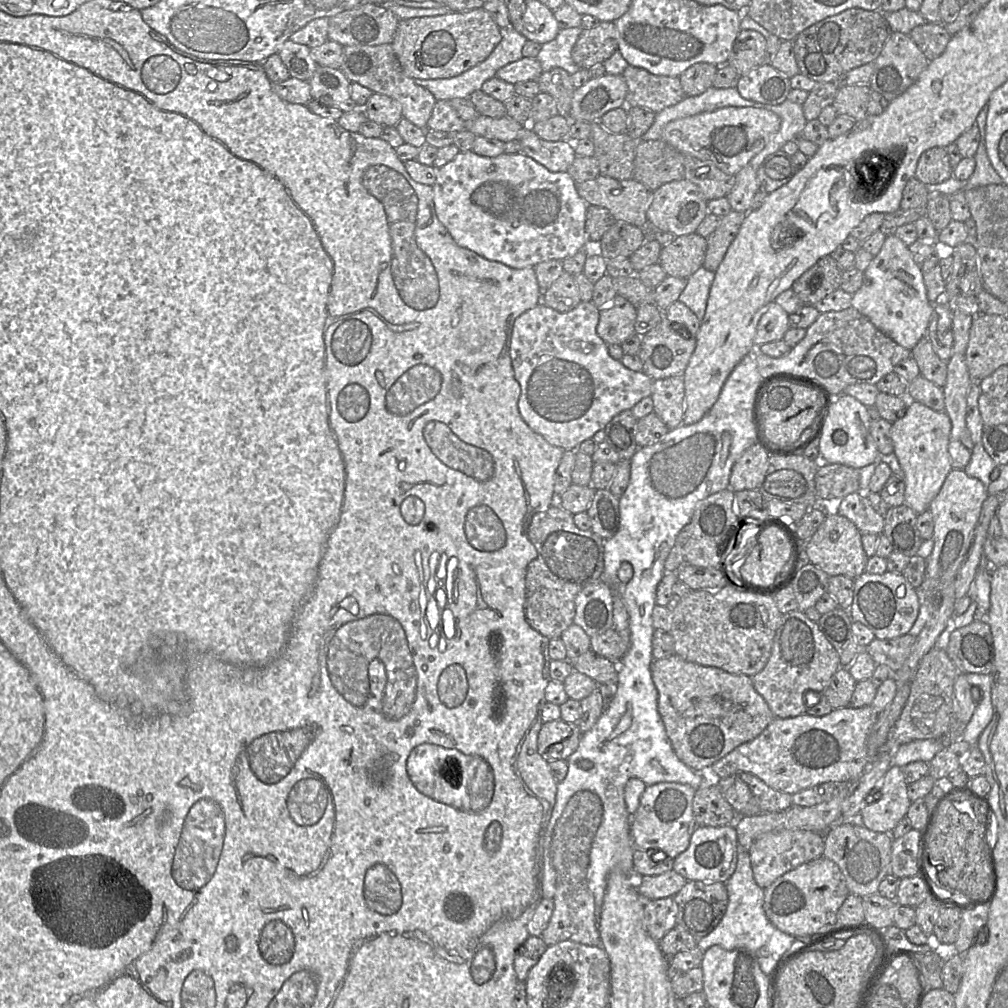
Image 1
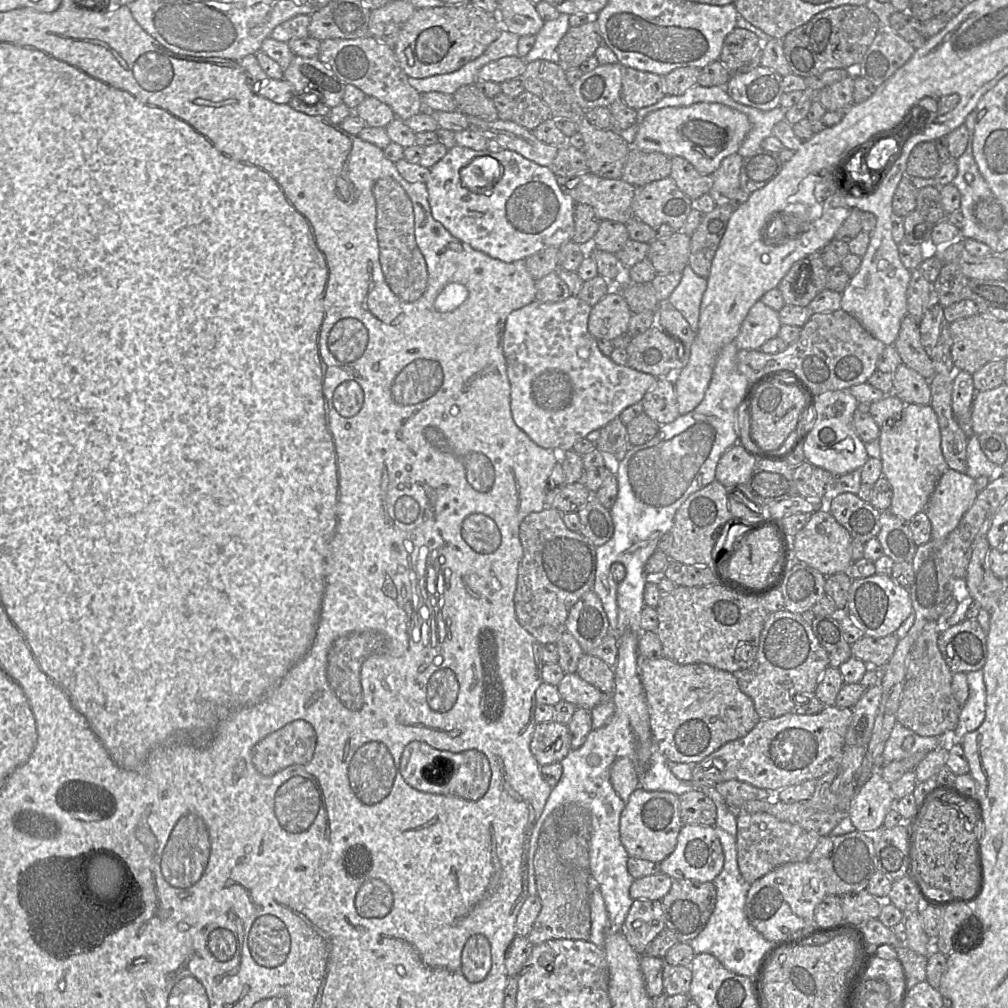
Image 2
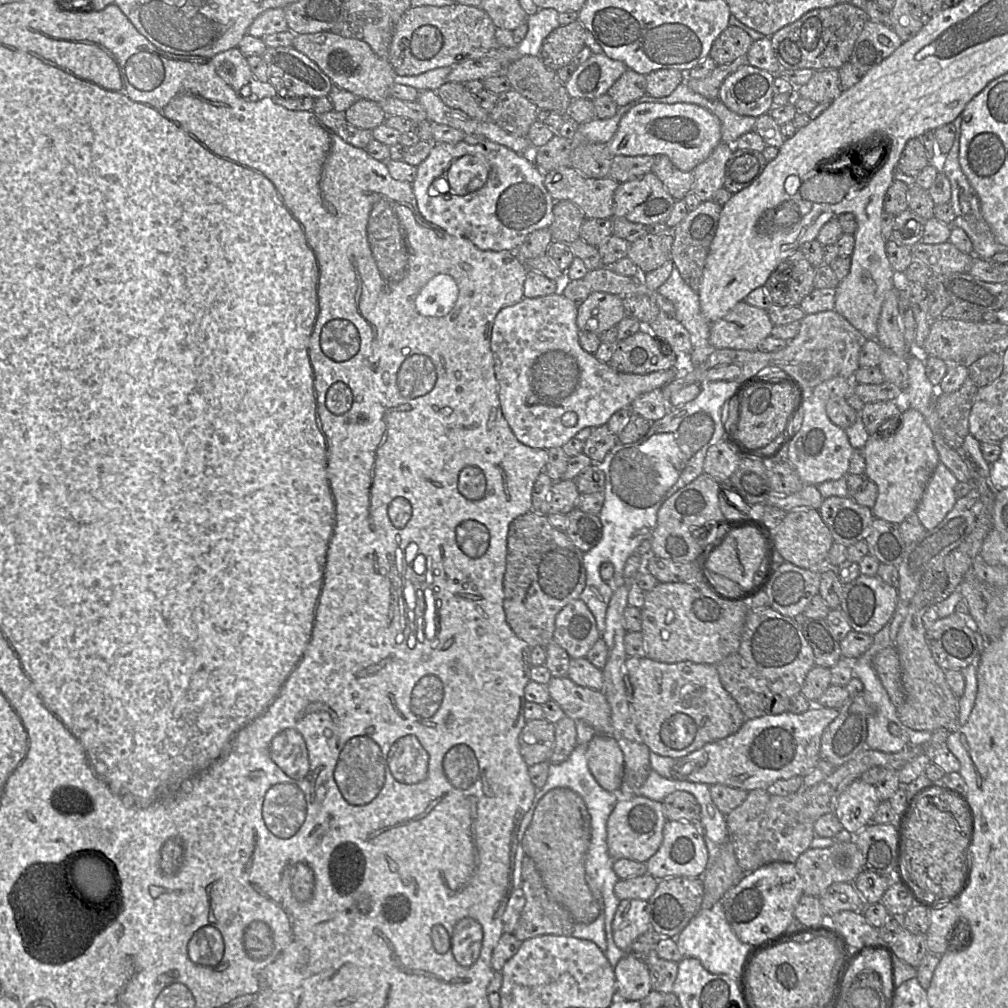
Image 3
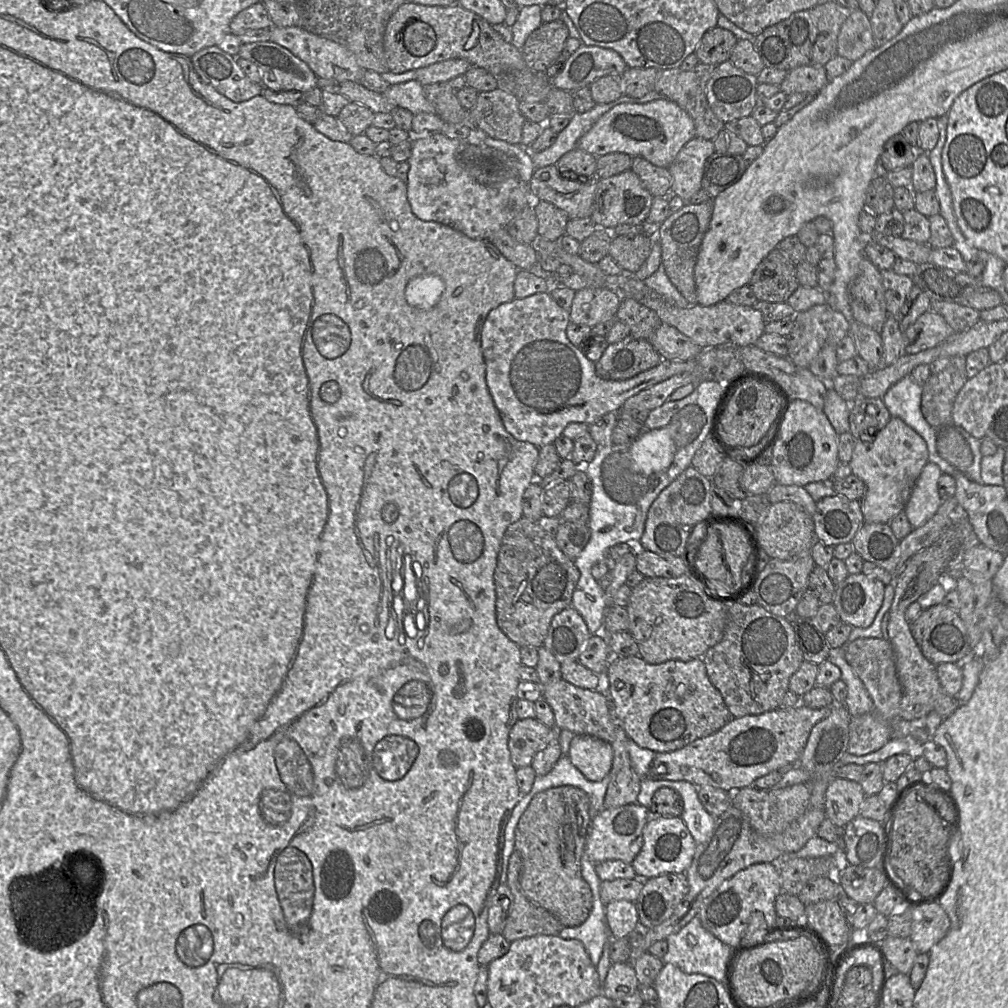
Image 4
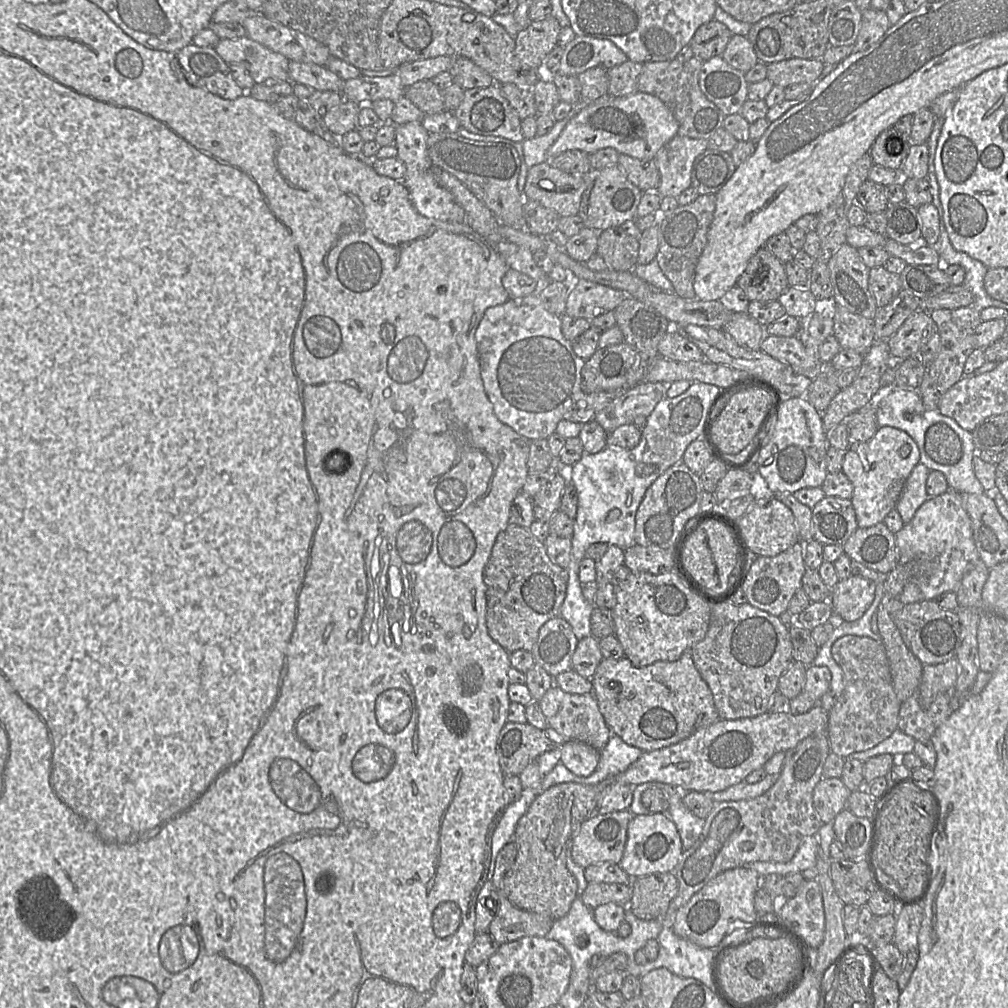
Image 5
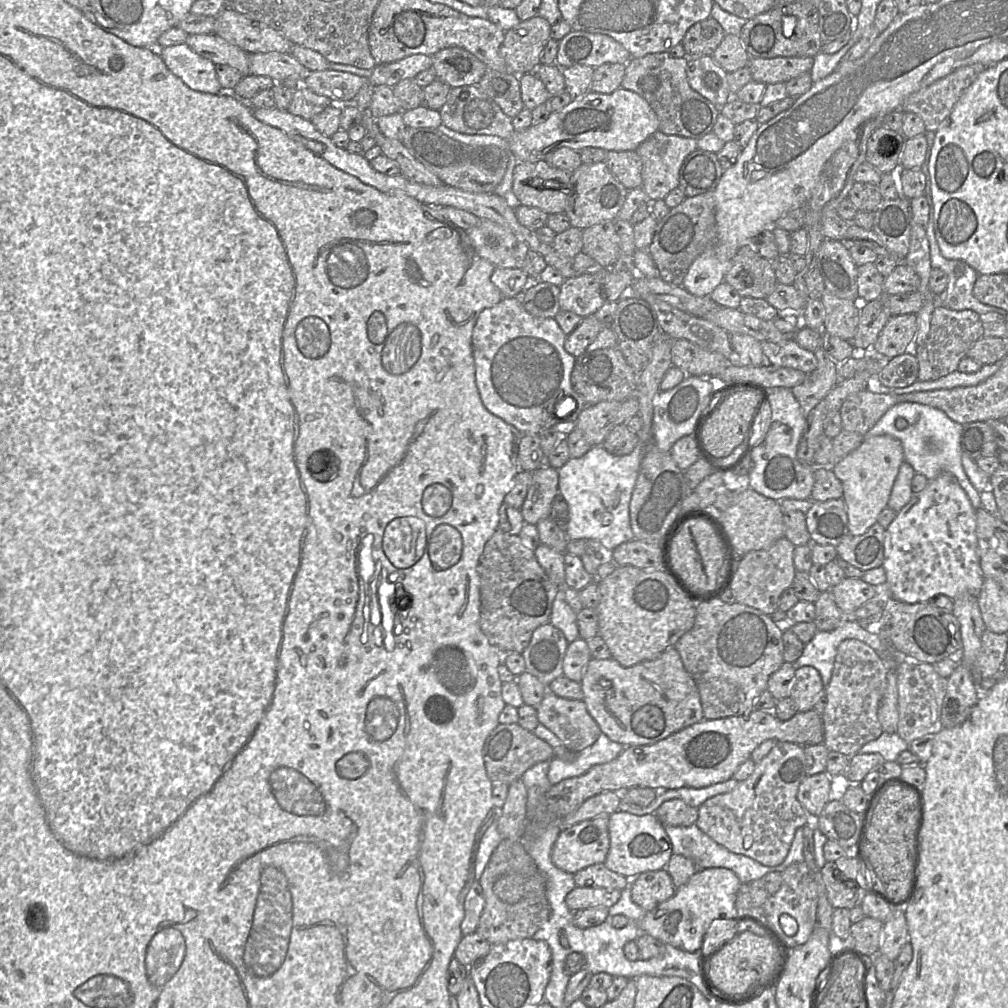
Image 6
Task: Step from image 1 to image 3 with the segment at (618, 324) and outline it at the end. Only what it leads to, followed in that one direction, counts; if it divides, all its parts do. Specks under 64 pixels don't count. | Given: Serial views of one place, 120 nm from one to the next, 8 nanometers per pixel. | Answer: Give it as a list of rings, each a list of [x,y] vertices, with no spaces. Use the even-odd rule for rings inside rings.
[[[595,291],[578,306],[576,323],[580,331],[599,336],[611,327],[617,327],[625,316],[623,298]]]

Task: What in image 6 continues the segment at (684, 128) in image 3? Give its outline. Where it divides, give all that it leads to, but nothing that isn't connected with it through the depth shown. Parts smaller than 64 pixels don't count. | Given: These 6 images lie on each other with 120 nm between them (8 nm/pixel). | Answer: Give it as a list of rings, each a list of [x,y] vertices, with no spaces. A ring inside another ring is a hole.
[[[620,87],[609,94],[589,91],[575,97],[560,111],[553,111],[545,122],[514,131],[507,141],[517,162],[523,163],[544,160],[550,152],[561,147],[576,151],[586,147],[606,151],[635,151],[658,130],[658,117],[648,102],[637,93]]]

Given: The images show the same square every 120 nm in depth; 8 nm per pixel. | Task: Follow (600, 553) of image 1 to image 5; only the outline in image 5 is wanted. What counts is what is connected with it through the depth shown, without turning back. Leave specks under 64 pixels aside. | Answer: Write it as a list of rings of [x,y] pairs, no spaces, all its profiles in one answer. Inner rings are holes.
[[[508,524],[494,543],[490,558],[484,568],[486,585],[486,625],[491,638],[509,653],[517,650],[532,650],[540,628],[550,619],[558,617],[566,597],[568,569],[553,563],[547,555],[543,542],[516,524]]]

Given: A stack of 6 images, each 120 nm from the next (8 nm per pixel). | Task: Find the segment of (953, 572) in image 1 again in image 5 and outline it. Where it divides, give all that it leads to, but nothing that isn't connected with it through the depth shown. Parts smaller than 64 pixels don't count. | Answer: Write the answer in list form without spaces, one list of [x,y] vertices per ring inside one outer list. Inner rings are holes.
[[[918,463],[908,476],[895,509],[904,524],[911,521],[918,508],[929,498],[926,481],[931,470]]]

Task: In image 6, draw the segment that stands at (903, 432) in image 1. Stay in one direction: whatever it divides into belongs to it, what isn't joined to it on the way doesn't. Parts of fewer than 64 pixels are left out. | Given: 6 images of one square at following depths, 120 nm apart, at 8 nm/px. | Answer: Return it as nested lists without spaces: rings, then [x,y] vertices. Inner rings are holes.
[[[886,434],[864,440],[859,447],[833,465],[831,470],[843,486],[842,499],[846,505],[849,534],[854,536],[864,534],[877,522],[880,512],[888,506],[893,484],[903,462],[905,462],[904,451],[900,440]]]

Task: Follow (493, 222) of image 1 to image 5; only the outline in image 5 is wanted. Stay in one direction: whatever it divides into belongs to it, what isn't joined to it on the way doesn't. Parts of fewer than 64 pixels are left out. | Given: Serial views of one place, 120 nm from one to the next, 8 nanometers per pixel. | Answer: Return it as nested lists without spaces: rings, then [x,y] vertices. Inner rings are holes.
[[[408,122],[397,125],[395,133],[394,145],[397,148],[397,158],[406,165],[403,183],[408,189],[412,204],[418,213],[445,222],[466,223],[466,214],[463,208],[456,203],[449,191],[439,186],[432,173],[433,164],[428,156],[426,145],[429,132],[420,122]]]

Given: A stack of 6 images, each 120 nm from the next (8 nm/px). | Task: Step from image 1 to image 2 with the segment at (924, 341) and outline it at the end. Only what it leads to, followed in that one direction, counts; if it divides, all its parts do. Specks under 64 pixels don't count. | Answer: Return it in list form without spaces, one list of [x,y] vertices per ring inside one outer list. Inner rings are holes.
[[[909,315],[902,319],[900,331],[893,346],[902,362],[926,380],[931,380],[937,375],[932,360],[921,343],[919,326]]]

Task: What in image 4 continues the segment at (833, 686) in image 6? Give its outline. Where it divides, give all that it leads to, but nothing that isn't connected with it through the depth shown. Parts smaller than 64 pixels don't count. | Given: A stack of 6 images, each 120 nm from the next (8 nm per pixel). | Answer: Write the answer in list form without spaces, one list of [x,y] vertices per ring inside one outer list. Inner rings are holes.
[[[864,637],[848,641],[844,645],[844,658],[864,684],[874,704],[871,712],[853,716],[849,724],[847,753],[863,756],[879,750],[892,738],[893,723],[902,719],[902,687],[897,677],[894,652],[889,640]]]

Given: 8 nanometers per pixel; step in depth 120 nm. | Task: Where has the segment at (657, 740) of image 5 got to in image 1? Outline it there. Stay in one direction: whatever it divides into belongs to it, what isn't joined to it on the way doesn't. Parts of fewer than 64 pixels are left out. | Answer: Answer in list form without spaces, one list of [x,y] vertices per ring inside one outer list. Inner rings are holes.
[[[672,655],[661,660],[653,660],[650,665],[652,681],[658,693],[657,710],[663,722],[666,735],[671,743],[672,749],[677,758],[694,771],[703,771],[712,764],[725,757],[732,750],[752,741],[775,719],[764,698],[755,690],[751,677],[743,674],[731,674],[717,667],[703,666],[688,662],[677,655]]]

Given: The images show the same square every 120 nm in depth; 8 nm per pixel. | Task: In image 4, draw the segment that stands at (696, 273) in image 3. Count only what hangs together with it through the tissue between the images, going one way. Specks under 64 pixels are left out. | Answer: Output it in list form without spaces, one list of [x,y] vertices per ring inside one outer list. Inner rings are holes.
[[[713,200],[699,204],[686,204],[673,212],[660,225],[658,238],[661,243],[661,258],[665,272],[681,295],[691,304],[698,304],[695,284],[695,266],[713,213]]]

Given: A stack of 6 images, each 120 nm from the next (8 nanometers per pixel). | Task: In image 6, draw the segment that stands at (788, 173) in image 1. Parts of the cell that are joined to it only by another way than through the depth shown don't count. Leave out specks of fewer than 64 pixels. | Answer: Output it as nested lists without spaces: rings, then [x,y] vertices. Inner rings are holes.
[[[695,150],[683,161],[679,172],[679,188],[686,197],[693,197],[708,191],[715,192],[724,173],[717,153]]]

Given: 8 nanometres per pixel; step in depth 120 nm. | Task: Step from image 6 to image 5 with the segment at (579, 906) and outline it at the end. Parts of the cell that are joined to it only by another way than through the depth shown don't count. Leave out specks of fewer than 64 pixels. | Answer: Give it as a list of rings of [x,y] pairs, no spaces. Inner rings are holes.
[[[589,883],[580,898],[587,907],[594,909],[607,903],[629,905],[631,896],[630,884]]]

